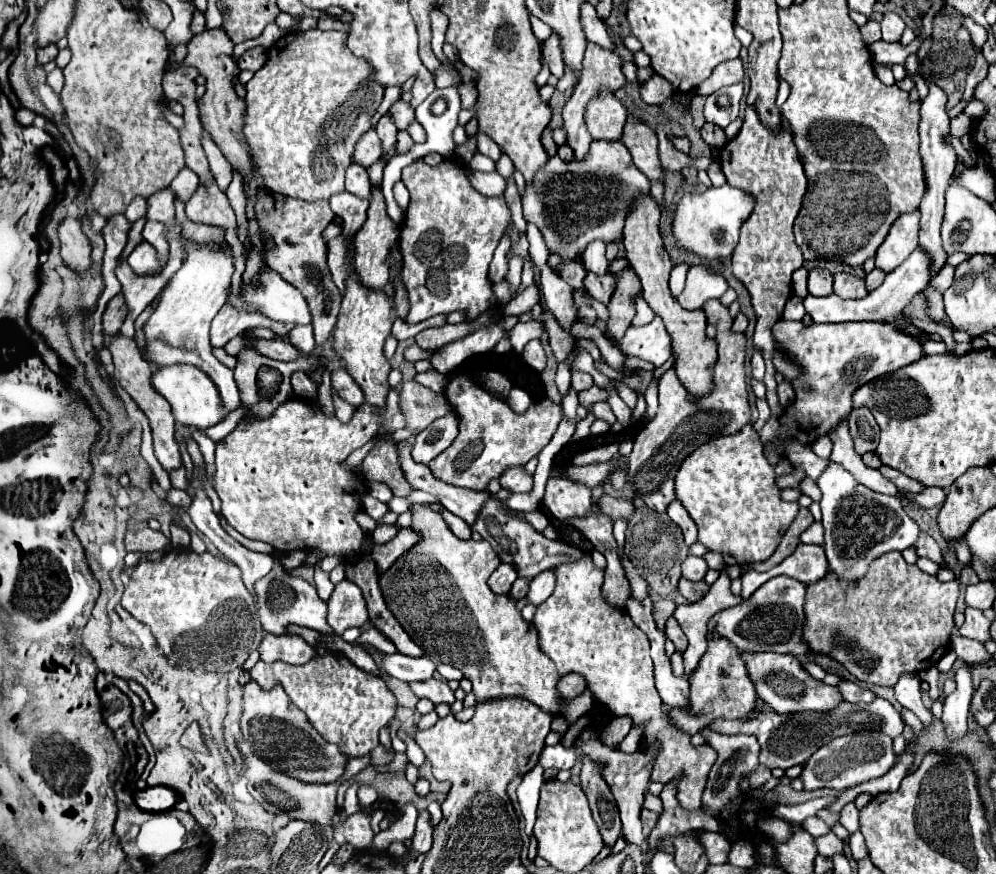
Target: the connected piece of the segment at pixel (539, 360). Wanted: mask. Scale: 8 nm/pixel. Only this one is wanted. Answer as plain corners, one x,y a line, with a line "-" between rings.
533,338
525,344
525,350
523,350
523,362
533,368
535,372
543,372
545,370
545,352
543,352
543,346
539,342
539,338

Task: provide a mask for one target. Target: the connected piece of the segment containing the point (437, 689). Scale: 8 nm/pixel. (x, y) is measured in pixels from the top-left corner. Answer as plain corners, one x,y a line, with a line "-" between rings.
439,680
439,682
417,682
417,684
409,684
409,686
415,692
415,696
429,698
433,704
439,704
439,702
453,704
455,702
455,694
447,686
445,680

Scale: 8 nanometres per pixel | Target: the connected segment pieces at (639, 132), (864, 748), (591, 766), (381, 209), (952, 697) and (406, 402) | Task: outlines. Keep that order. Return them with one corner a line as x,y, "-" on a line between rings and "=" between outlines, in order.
629,114
619,142
629,150
631,158
633,158
633,164
649,180
657,180
663,174
663,170
659,166
657,136
655,136
655,132
651,128
641,124
641,120
637,120
635,116
=
863,730
855,734
847,734
841,738
831,740
827,746
821,746
805,764
805,770
801,774
805,782
805,790
817,790
817,788
833,788
833,790
847,790
851,786
857,786
861,782
879,778
891,770
895,764
895,750
893,740
879,732
879,730
=
583,758
583,770
581,770
581,788
589,798
589,806
593,812
593,818
601,830
601,836
605,840
605,846
613,846
621,834
619,826
619,810
615,806
615,798
607,786
607,782
603,782
603,776
599,774
599,766
595,766
595,762
587,762
587,758
=
373,190
371,196
371,206
367,210
367,220
363,224
363,228
355,234
355,272
359,276
359,282
365,288
373,288
379,290
385,286
387,278
389,278
389,266
387,266
387,256
391,246
397,242
399,236
399,226
387,216
385,212
385,202
383,202
383,192
381,190
=
971,666
957,670
955,674
957,690
949,694
943,702
943,724
945,734
951,740
963,738
967,732
967,718
969,718
969,704
973,696
973,684
971,684
=
409,380
401,388
403,398
403,414
407,414
407,428
421,432
433,420
451,412
451,404
445,394
437,394
415,380

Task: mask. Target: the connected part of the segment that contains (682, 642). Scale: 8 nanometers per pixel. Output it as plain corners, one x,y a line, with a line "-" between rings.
673,616
665,622
665,636
675,644
677,650
685,650
687,648
687,638
685,638
683,630
679,628
679,624
677,624
677,620

